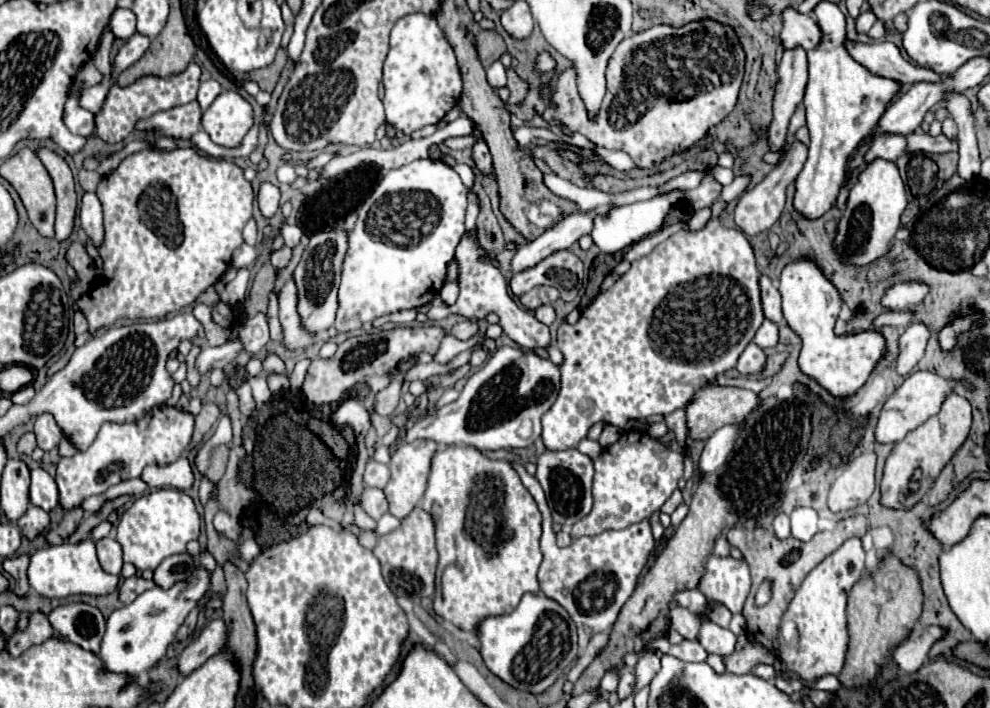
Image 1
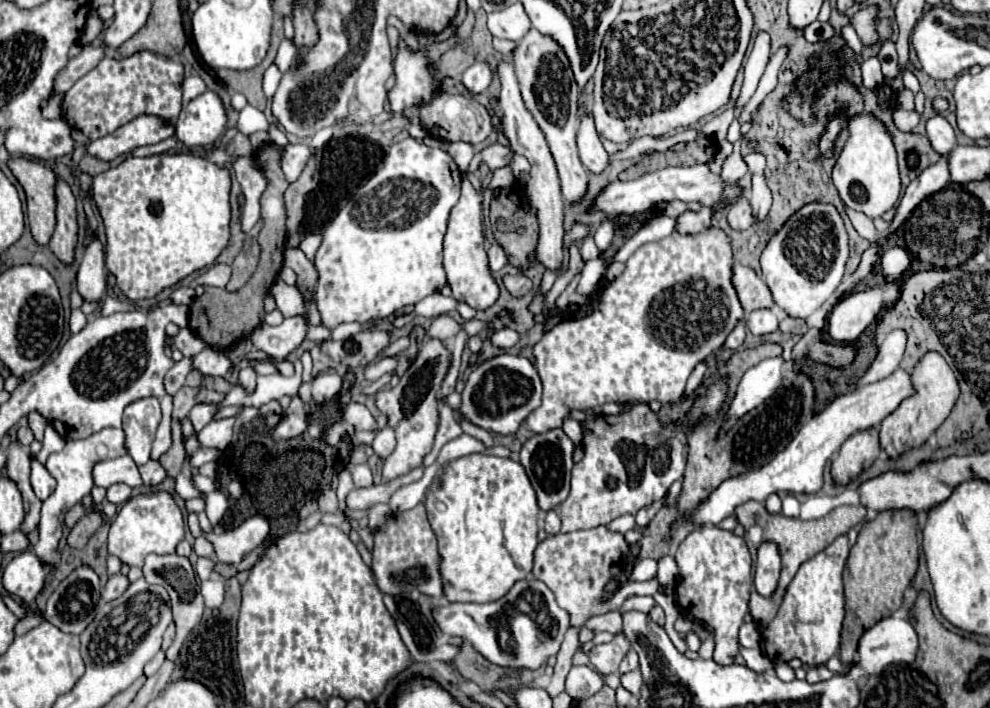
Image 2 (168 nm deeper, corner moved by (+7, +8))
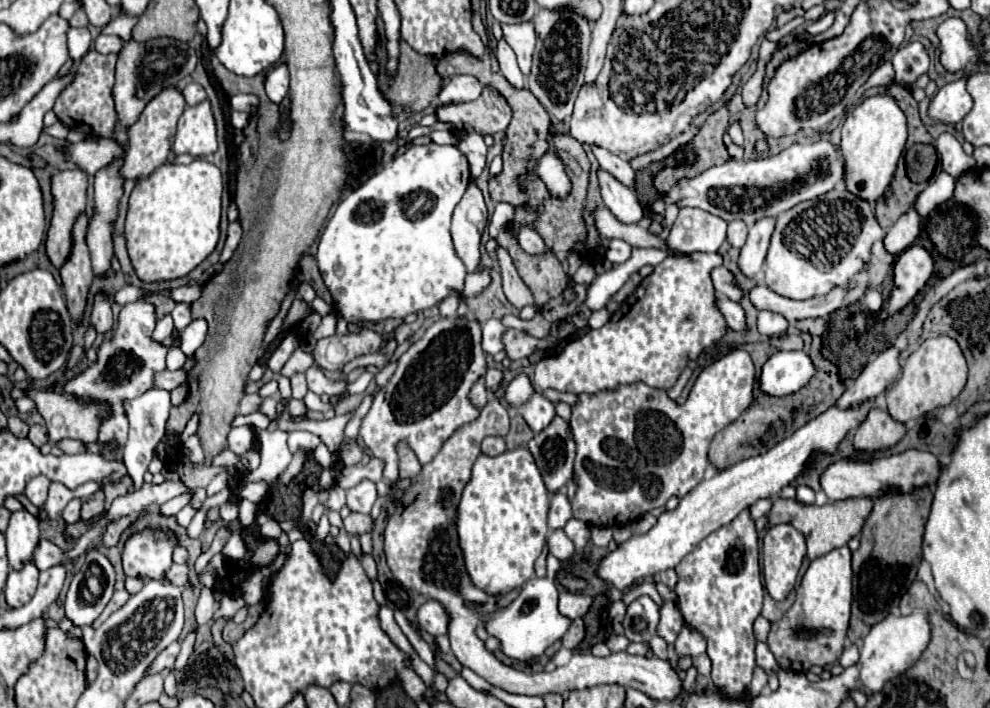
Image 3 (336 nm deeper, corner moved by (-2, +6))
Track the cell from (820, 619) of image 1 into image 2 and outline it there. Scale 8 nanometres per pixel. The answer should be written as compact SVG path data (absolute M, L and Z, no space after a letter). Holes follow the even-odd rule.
M838 536L830 546L826 546L822 552L818 552L814 558L806 560L800 566L800 570L796 572L794 580L790 582L790 586L788 586L788 590L784 594L784 600L780 604L780 610L778 610L776 618L762 632L762 638L764 638L762 648L764 648L764 652L768 654L768 658L772 662L786 662L786 660L798 658L806 666L820 666L820 664L826 664L834 654L839 652L842 624L845 617L842 574L848 552L850 552L848 538Z

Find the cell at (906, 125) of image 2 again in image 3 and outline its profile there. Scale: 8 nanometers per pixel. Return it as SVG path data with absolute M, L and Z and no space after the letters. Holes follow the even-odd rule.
M957 80L943 86L937 92L937 96L931 100L929 116L945 124L957 124L965 118L965 114L971 108L973 108L973 98L969 96L965 82Z

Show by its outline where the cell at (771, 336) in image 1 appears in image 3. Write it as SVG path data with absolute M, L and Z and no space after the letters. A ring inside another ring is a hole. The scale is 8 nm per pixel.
M761 310L757 314L757 328L765 336L781 336L787 330L787 320L781 314L775 314L775 312L769 312L769 310Z

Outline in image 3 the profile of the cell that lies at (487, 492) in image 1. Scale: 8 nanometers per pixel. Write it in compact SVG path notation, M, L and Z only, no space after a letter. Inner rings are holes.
M517 446L513 450L505 450L495 458L481 454L475 460L473 476L463 490L463 498L459 504L457 530L467 572L477 588L485 592L509 592L511 588L523 586L529 578L533 578L535 574L533 564L541 554L547 538L547 504L549 504L549 492L527 448Z

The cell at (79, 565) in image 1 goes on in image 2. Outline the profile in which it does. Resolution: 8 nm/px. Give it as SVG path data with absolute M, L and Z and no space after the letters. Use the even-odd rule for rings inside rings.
M26 550L14 556L4 568L2 584L12 596L20 598L26 604L32 604L34 596L44 588L46 580L50 578L50 572L56 572L56 566L40 562L34 552Z

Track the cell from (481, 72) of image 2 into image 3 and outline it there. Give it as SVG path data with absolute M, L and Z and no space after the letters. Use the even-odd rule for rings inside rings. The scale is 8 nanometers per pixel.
M451 76L451 80L445 82L445 86L439 92L437 106L451 106L451 104L463 104L477 100L481 96L483 84L475 80L475 76Z

